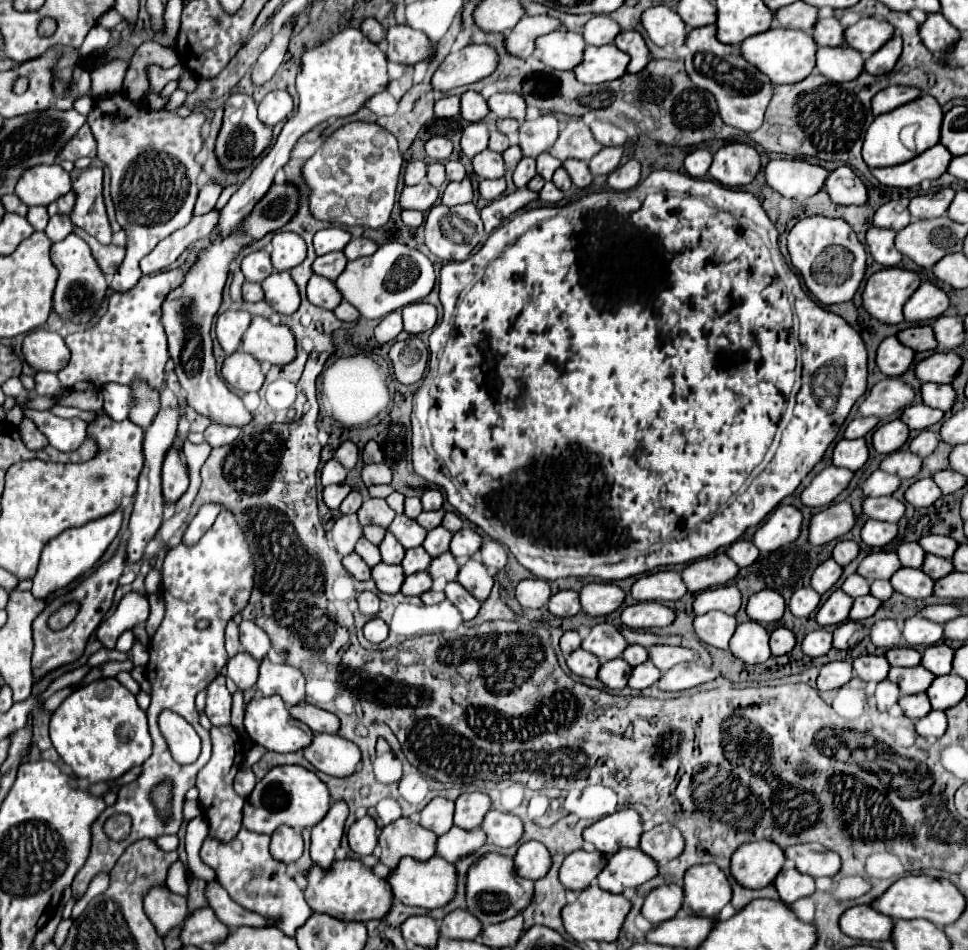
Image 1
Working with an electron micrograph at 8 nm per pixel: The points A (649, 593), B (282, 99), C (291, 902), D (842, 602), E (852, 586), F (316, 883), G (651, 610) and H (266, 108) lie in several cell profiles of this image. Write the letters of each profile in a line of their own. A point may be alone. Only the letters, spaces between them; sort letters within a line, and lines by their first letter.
A
B H
C
D
E
F
G

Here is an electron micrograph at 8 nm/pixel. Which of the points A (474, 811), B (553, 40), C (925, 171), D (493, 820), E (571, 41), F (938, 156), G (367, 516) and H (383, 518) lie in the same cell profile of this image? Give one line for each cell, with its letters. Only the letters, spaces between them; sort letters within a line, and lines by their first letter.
A
B E
C F
D
G H

